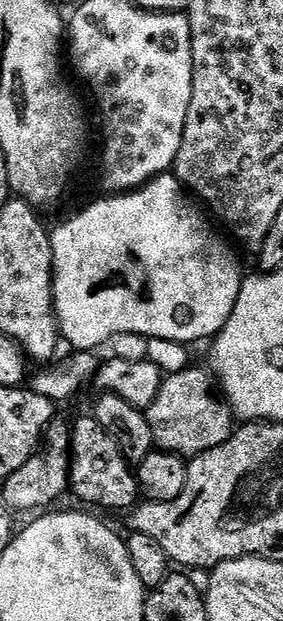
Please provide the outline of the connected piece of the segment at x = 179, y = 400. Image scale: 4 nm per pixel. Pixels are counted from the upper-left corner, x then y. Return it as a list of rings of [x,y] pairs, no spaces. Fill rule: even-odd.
[[[195,365],[167,376],[162,389],[158,389],[158,397],[154,397],[154,405],[148,407],[146,414],[155,446],[185,457],[195,457],[222,445],[234,430],[232,408],[218,390],[215,374]]]

